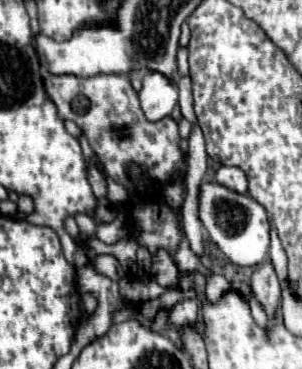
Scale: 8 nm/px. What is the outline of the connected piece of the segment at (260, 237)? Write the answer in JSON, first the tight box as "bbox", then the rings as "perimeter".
{"bbox":[199,181,269,267],"perimeter":[[[203,181],[199,187],[199,215],[207,229],[211,243],[233,263],[241,267],[251,267],[267,257],[269,249],[269,219],[253,197],[229,191],[217,181]]]}

